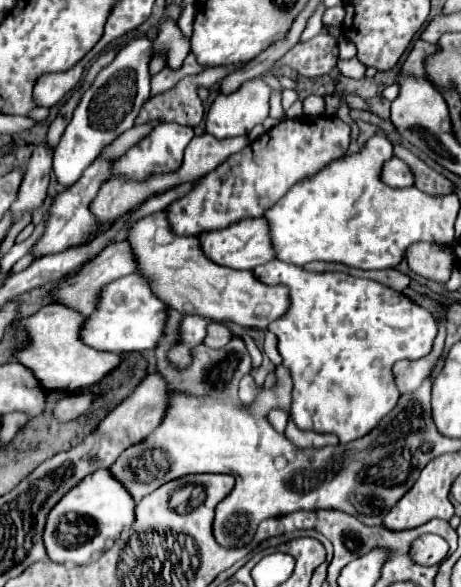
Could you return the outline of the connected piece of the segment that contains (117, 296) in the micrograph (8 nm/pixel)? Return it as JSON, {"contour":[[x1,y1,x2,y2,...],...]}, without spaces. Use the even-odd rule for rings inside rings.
{"contour":[[125,275,101,287,97,295,97,307,81,327,81,341,97,351,111,351,111,353,153,349,153,345,163,335,165,307,167,305,151,293,143,277]]}

